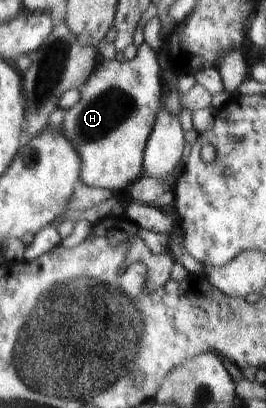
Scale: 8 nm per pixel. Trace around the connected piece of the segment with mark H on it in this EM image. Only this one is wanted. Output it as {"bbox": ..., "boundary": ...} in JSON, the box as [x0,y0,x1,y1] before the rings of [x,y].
{"bbox":[60,42,164,191],"boundary":[[[142,42],[134,58],[104,59],[80,86],[80,100],[66,111],[60,130],[82,160],[84,184],[122,191],[143,175],[144,151],[164,98],[163,82],[156,52]]]}

